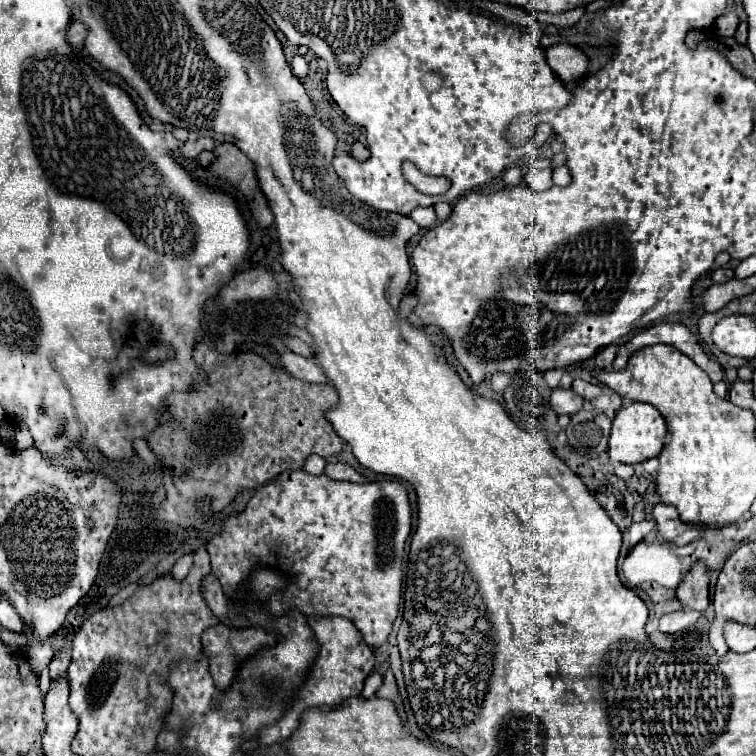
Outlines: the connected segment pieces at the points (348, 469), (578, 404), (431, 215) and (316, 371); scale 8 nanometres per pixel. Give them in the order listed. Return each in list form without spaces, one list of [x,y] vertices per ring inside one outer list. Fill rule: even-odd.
[[[328,462],[326,464],[326,476],[334,478],[334,480],[348,480],[348,482],[356,482],[356,484],[364,484],[366,478],[362,474],[358,474],[352,466],[348,464],[342,464],[342,462]]]
[[[564,388],[552,390],[552,396],[550,396],[550,404],[556,414],[574,414],[582,410],[582,402],[584,402],[582,396],[576,396],[576,392],[564,390]]]
[[[416,208],[410,214],[410,218],[416,220],[416,224],[420,228],[432,228],[436,224],[436,212],[434,212],[434,208]]]
[[[286,350],[284,354],[280,354],[282,364],[286,366],[286,370],[306,382],[316,382],[316,384],[324,384],[326,376],[322,372],[322,368],[312,360],[312,358],[304,358],[300,354],[294,354],[290,350]]]

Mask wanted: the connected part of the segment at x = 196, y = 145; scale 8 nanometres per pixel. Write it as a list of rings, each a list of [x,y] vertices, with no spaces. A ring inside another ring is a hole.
[[[190,132],[190,138],[184,142],[184,146],[174,150],[174,156],[184,160],[194,160],[202,150],[214,150],[214,140],[208,136],[198,136],[196,132]]]

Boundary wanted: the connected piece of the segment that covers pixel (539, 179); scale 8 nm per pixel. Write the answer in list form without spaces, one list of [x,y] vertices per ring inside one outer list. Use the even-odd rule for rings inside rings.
[[[532,168],[526,174],[526,182],[534,188],[534,190],[548,190],[550,188],[550,168]]]

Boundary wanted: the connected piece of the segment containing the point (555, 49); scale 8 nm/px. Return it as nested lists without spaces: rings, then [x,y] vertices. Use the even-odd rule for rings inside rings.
[[[554,42],[554,46],[548,46],[546,60],[562,82],[580,80],[588,70],[588,58],[578,48],[566,42]]]

